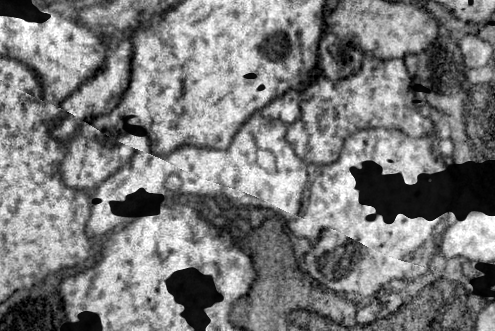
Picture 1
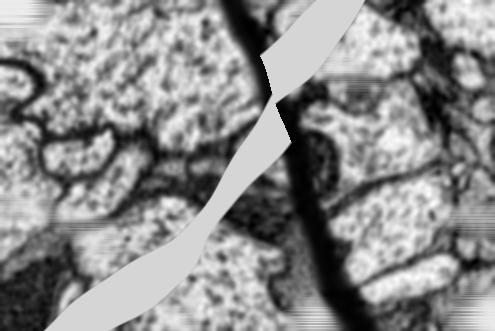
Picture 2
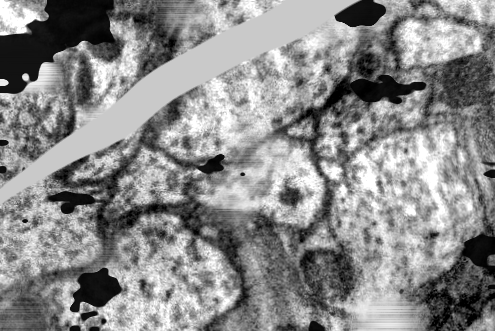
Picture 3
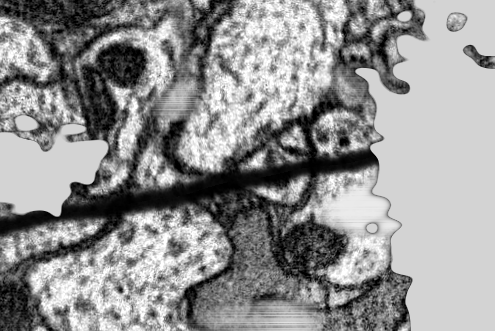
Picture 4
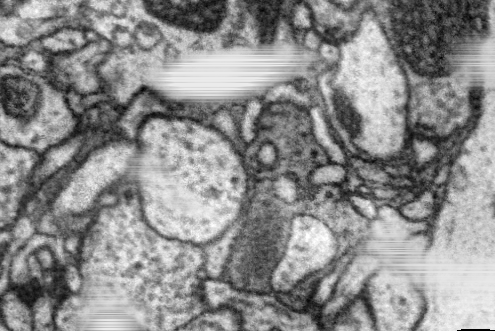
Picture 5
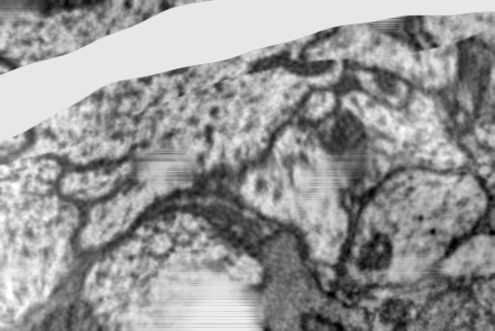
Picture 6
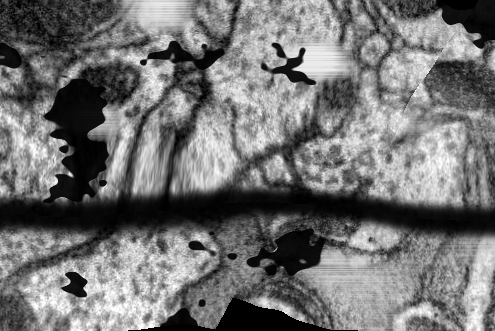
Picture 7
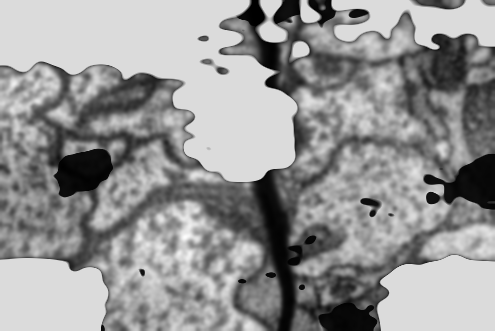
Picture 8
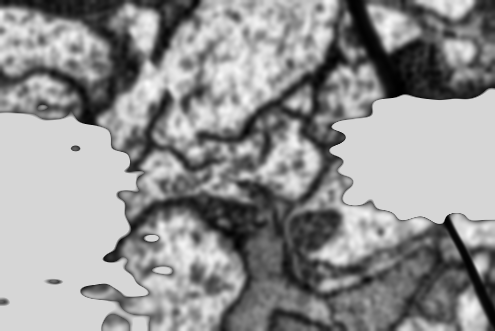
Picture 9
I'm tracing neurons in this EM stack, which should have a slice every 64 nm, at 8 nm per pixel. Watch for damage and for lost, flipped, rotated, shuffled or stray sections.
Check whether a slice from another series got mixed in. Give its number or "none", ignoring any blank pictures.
5

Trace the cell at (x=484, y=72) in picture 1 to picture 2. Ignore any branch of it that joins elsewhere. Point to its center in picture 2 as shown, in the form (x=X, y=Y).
(x=487, y=109)

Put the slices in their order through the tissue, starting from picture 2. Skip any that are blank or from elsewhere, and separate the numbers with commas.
2, 6, 8, 1, 9, 3, 4, 7

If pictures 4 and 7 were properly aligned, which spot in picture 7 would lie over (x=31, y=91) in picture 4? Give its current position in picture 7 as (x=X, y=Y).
(x=18, y=116)

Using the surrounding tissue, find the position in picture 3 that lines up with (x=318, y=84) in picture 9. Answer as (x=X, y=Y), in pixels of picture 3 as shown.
(x=322, y=113)

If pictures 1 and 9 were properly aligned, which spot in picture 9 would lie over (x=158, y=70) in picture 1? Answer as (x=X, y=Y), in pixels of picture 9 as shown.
(x=181, y=44)

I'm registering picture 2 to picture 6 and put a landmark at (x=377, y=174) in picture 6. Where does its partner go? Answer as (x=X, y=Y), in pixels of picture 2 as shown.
(x=344, y=185)

